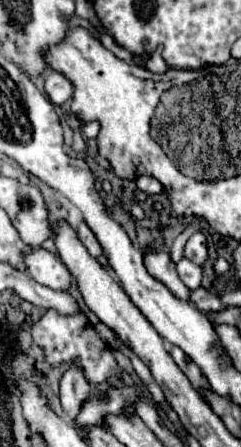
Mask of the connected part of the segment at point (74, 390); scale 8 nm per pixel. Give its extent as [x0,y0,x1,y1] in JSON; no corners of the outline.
[61,368,93,420]

